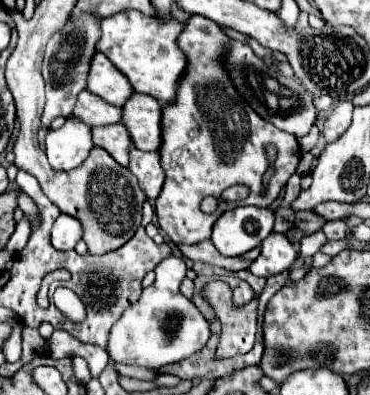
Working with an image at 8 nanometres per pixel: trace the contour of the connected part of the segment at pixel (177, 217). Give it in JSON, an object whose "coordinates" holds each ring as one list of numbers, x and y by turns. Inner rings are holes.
{"coordinates":[[191,16,189,20,183,22,183,30,177,38,179,48,183,50,183,54,187,56,187,68,183,78,177,84,177,96,173,102,163,104,163,124,161,124,161,148,159,148,159,156,161,156,161,166,165,170,165,184,161,188,159,198,155,200,155,210,157,210,157,220,159,220,159,228,175,242,175,244,195,244,201,240,207,240,211,236,211,228,215,224,215,220,229,208,235,208,237,204,251,204,251,206,259,206,259,208,267,208,271,206,281,188,285,186,287,178,297,170,299,158,301,158,301,148,295,136,291,136,289,132,283,132,279,128,275,128,269,120,263,120,247,102,245,98,237,92,235,84,231,82,231,76,227,72,225,64,225,56,229,54,229,44,231,36,225,34,225,30,215,24,213,20,207,20,205,16],[267,146,275,146,277,156,273,160,273,166,277,168,277,174,269,180,269,184,265,186,263,192,263,174,265,170,271,166,271,162,267,160,265,148],[235,184,245,184,251,188,249,196,241,202,219,202,217,212,213,214,205,214,199,210,199,204,205,196,215,196,221,198,221,192,229,186]]}

